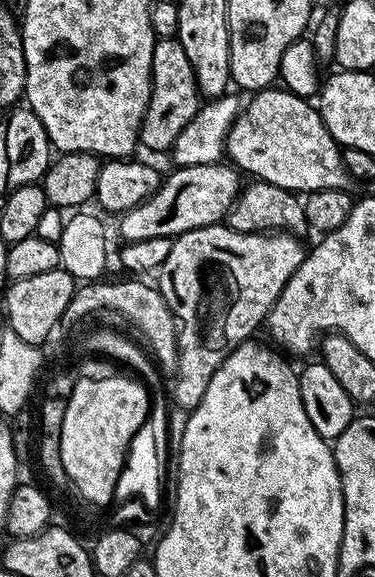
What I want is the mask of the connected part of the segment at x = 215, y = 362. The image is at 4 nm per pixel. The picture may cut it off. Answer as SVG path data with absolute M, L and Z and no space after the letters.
M226 223L210 224L174 237L169 258L157 269L157 287L165 298L169 310L175 316L179 329L179 364L173 373L175 379L174 403L186 410L201 402L213 374L225 362L233 350L252 339L251 336L266 321L271 307L279 301L285 290L285 282L293 278L297 266L301 266L305 247L295 234L264 234L262 232L238 232Z

